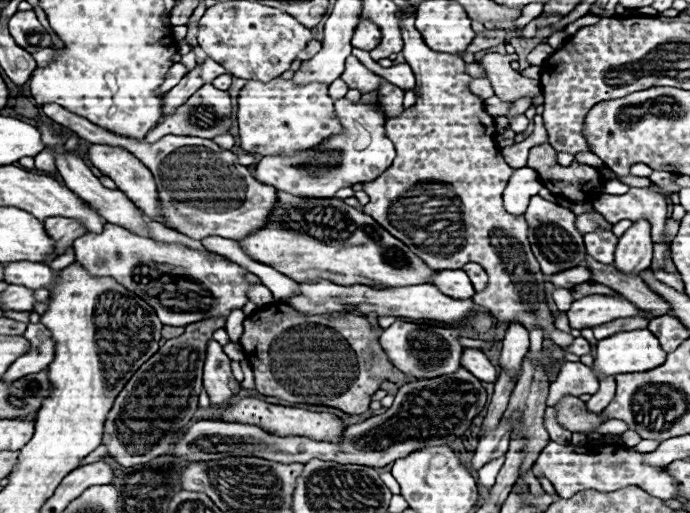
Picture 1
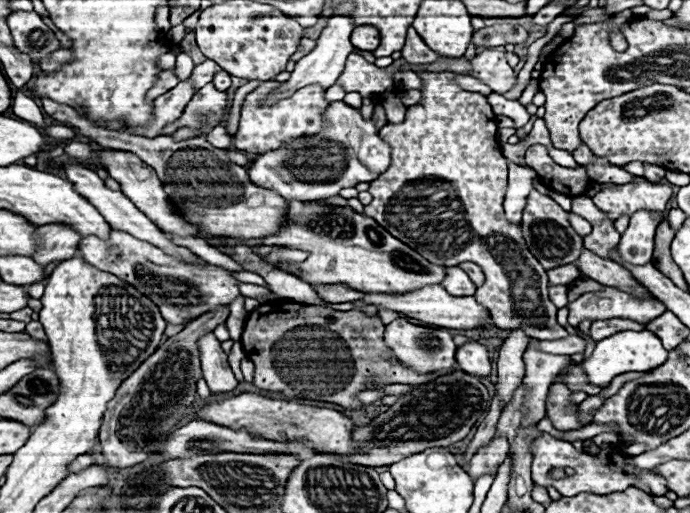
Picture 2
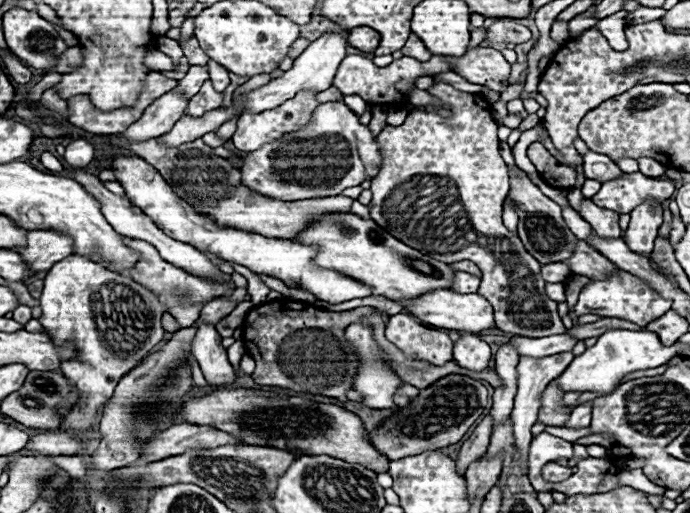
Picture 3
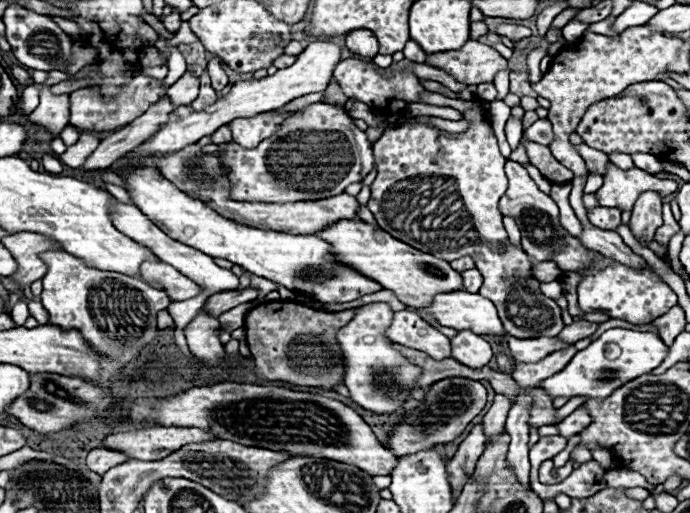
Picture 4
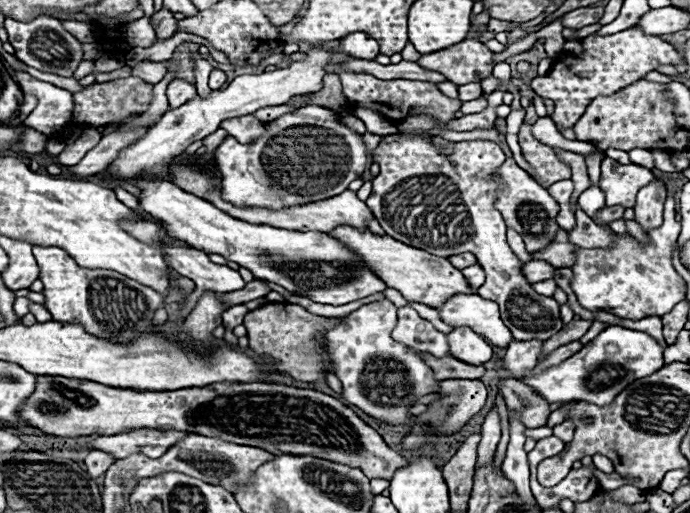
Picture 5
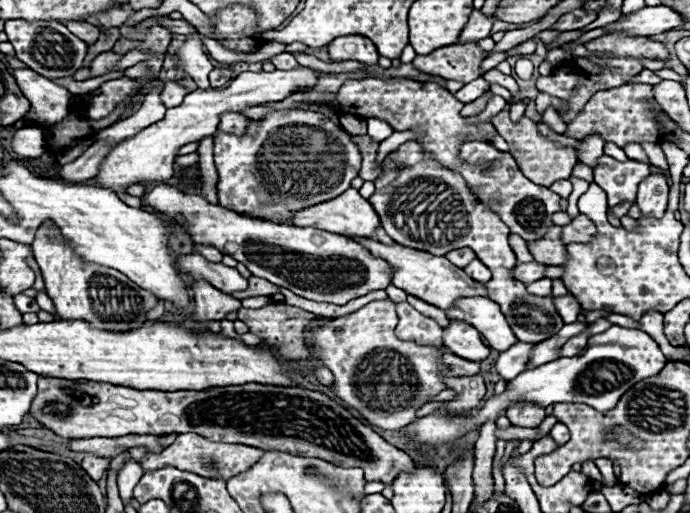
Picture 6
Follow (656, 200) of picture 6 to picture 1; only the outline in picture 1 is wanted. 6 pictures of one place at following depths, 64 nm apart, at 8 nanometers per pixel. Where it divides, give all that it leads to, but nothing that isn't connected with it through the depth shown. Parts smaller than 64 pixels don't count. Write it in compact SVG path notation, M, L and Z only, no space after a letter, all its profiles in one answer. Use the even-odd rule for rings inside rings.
M638 220L632 224L626 234L620 236L614 254L614 266L626 276L640 276L642 270L648 270L652 262L652 240L650 240L650 224L646 220Z

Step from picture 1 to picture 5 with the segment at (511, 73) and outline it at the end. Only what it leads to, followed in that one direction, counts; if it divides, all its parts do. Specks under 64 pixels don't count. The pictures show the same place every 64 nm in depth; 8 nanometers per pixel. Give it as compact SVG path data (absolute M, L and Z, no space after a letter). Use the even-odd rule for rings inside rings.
M464 40L452 48L424 54L418 64L428 70L442 72L450 82L458 86L486 80L496 66L494 52L490 52L478 40Z

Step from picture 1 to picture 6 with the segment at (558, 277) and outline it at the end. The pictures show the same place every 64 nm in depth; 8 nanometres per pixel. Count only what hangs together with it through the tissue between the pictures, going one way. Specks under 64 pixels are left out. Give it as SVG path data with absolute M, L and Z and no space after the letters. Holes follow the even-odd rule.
M528 262L528 264L518 264L514 268L514 276L520 278L522 282L536 282L538 278L544 278L544 270L546 264L538 264L538 262Z

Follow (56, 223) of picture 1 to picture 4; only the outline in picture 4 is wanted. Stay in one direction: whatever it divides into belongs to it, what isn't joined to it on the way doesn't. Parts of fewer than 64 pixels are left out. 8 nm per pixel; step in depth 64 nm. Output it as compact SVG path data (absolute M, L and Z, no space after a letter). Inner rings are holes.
M18 232L14 236L2 238L2 244L12 252L18 270L12 280L18 286L30 286L34 280L40 280L46 274L46 264L40 258L44 250L64 250L60 242L46 238L36 232Z

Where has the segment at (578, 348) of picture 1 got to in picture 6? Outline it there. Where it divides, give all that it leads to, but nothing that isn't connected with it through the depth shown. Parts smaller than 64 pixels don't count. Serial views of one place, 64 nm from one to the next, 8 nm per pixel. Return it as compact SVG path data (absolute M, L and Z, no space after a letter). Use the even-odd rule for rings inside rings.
M516 342L506 352L500 352L496 360L496 370L504 380L514 380L522 370L528 370L526 362L530 362L530 344Z

